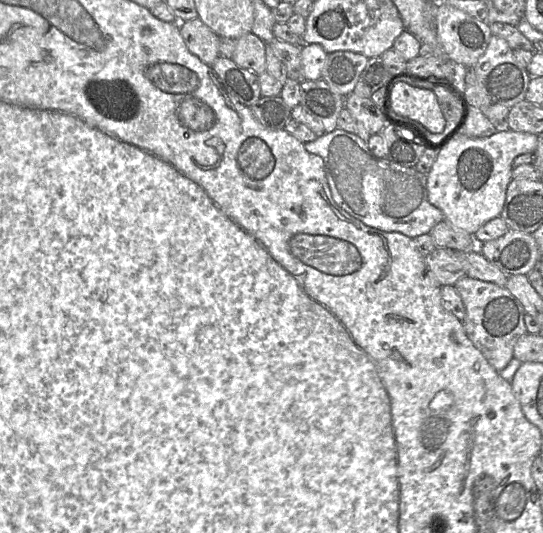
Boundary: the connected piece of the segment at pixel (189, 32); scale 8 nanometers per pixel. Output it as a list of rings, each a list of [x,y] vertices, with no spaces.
[[[198,17],[180,22],[179,30],[187,49],[203,63],[210,66],[220,56],[219,36]]]

